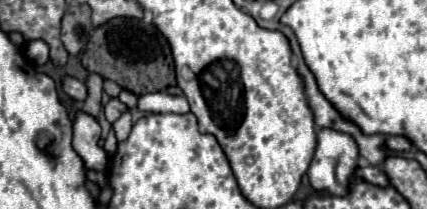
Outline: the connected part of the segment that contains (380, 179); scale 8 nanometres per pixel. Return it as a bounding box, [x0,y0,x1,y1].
[355,165,389,187]

